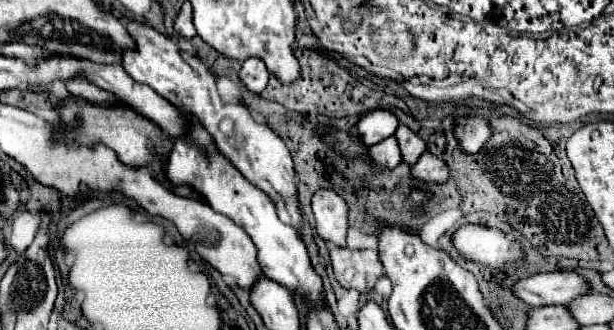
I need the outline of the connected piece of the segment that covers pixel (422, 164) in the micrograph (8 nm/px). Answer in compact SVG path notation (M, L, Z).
M423 153L411 167L411 177L417 181L445 183L449 179L449 167L431 153Z

